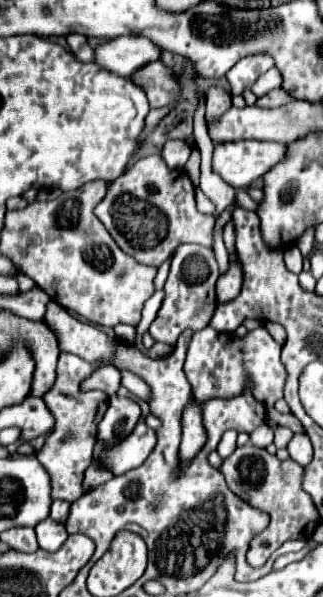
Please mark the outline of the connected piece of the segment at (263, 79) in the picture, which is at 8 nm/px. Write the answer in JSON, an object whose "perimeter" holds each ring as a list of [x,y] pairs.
{"perimeter":[[[270,68],[266,74],[262,74],[262,76],[260,76],[260,78],[254,82],[252,92],[254,92],[254,94],[260,98],[260,96],[268,94],[270,90],[280,88],[280,84],[282,84],[282,76],[280,76],[278,68]]]}

